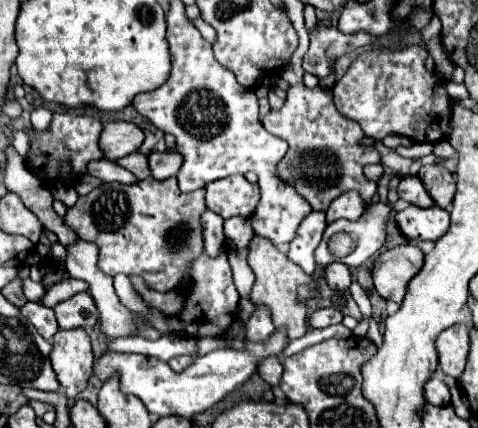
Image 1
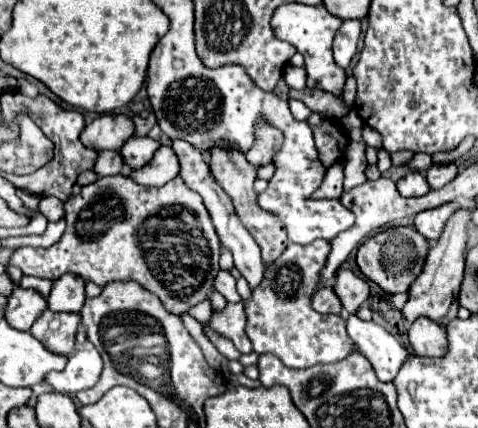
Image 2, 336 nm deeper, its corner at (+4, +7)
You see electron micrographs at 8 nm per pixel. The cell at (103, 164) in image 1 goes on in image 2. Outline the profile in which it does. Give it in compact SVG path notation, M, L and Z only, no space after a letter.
M160 146L144 168L130 172L130 178L134 178L142 186L162 186L164 182L176 178L180 172L180 162L178 156L170 146Z

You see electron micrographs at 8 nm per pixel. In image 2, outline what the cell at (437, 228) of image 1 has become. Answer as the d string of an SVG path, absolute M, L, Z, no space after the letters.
M446 202L444 206L440 208L432 208L430 212L420 212L414 220L418 232L428 238L428 240L438 240L444 226L446 226L446 220L458 210L462 208L458 202Z

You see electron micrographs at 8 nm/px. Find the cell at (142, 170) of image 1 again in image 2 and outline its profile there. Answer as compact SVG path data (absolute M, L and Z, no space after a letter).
M108 150L108 152L98 152L98 160L94 164L94 172L104 178L104 176L112 176L112 174L120 174L122 172L122 156L120 152Z

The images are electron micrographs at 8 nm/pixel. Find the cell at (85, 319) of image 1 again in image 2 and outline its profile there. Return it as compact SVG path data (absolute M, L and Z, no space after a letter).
M60 276L48 296L52 312L80 312L84 306L84 280L80 276Z

